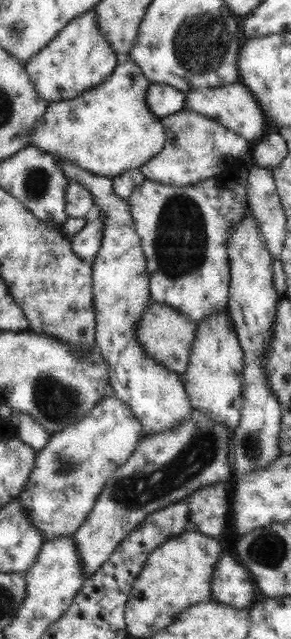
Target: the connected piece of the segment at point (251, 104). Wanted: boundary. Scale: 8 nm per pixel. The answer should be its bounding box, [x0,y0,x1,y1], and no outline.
[185,81,269,144]

